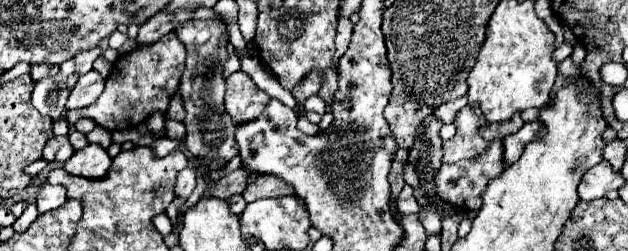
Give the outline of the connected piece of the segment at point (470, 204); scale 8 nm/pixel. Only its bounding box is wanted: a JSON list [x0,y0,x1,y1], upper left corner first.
[435,137,507,209]

